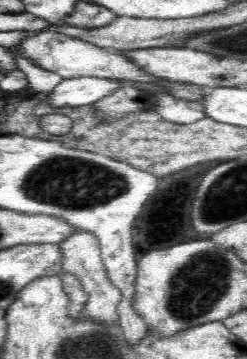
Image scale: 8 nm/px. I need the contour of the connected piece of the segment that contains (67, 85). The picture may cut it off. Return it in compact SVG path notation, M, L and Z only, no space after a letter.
M74 77L63 79L51 92L49 92L49 105L60 107L74 107L91 105L103 97L114 93L119 87L124 86L119 80Z

